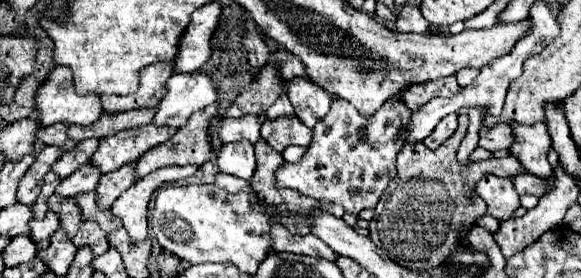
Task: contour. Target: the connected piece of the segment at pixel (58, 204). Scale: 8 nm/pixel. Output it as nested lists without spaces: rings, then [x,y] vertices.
[[[51,195],[49,197],[49,209],[59,213],[61,219],[61,229],[73,237],[75,231],[81,225],[81,215],[79,215],[79,207],[75,207],[75,197],[61,197],[61,195]]]

